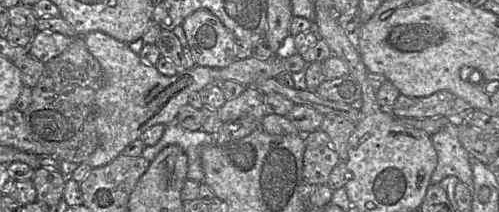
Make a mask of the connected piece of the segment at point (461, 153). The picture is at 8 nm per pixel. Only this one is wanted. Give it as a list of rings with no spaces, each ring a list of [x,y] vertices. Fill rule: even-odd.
[[[449,123],[431,136],[437,152],[437,165],[431,175],[431,184],[440,183],[449,175],[453,175],[464,183],[470,193],[474,192],[473,172],[470,154],[458,139],[458,126]]]

